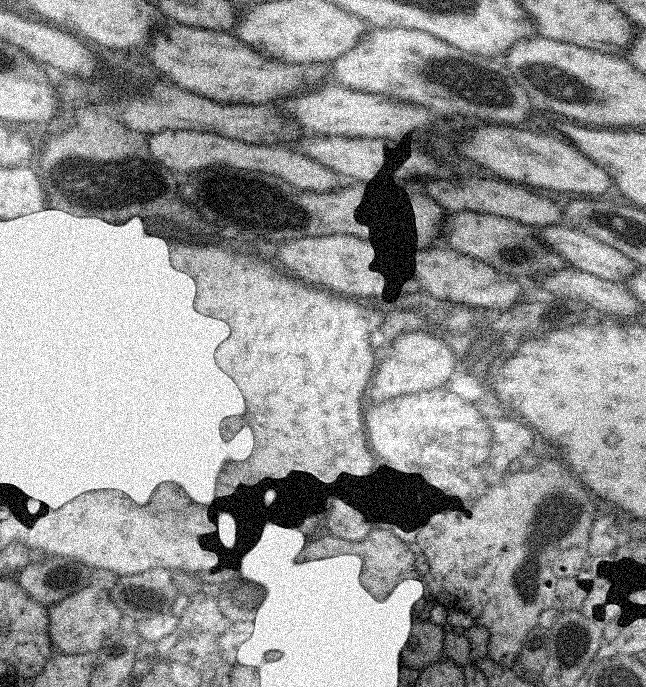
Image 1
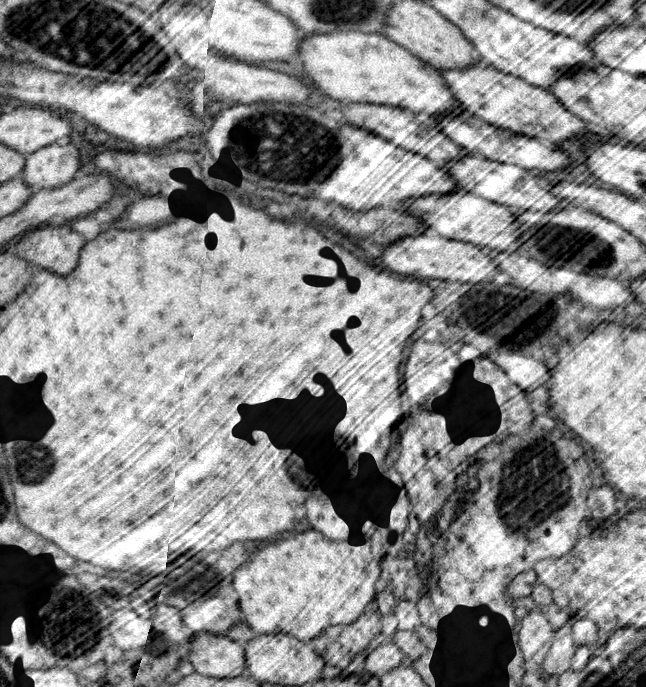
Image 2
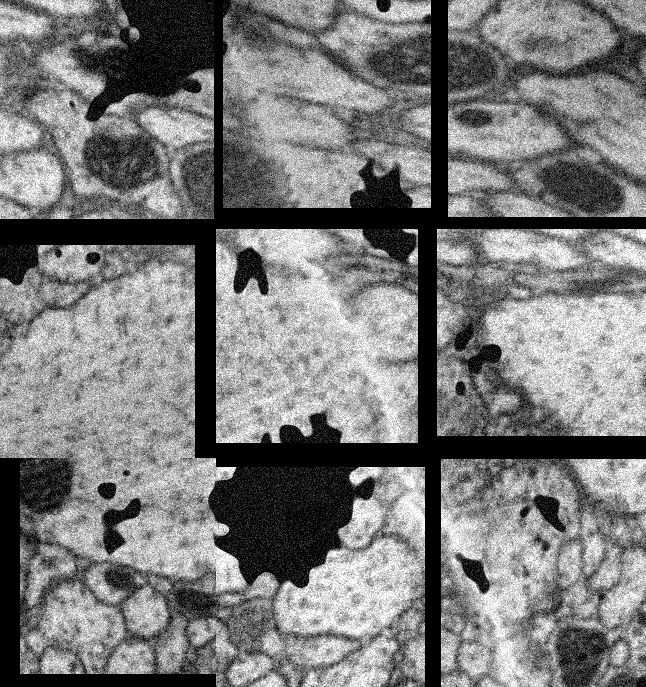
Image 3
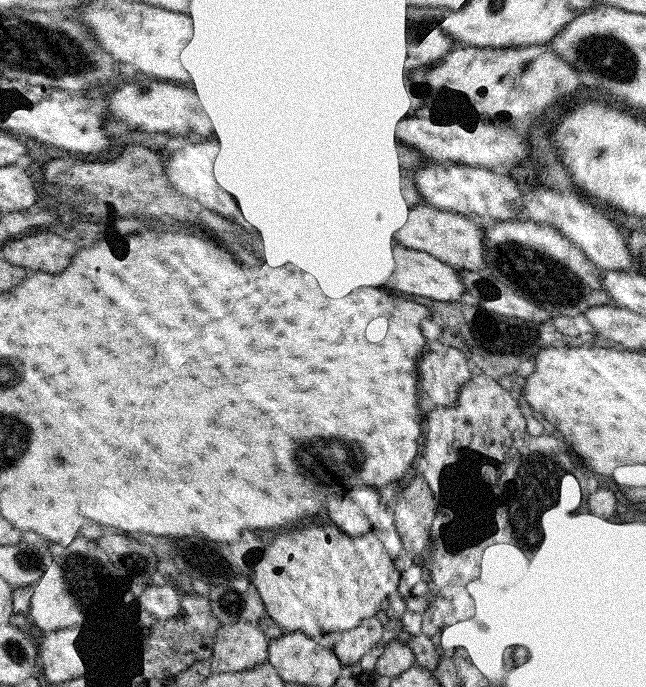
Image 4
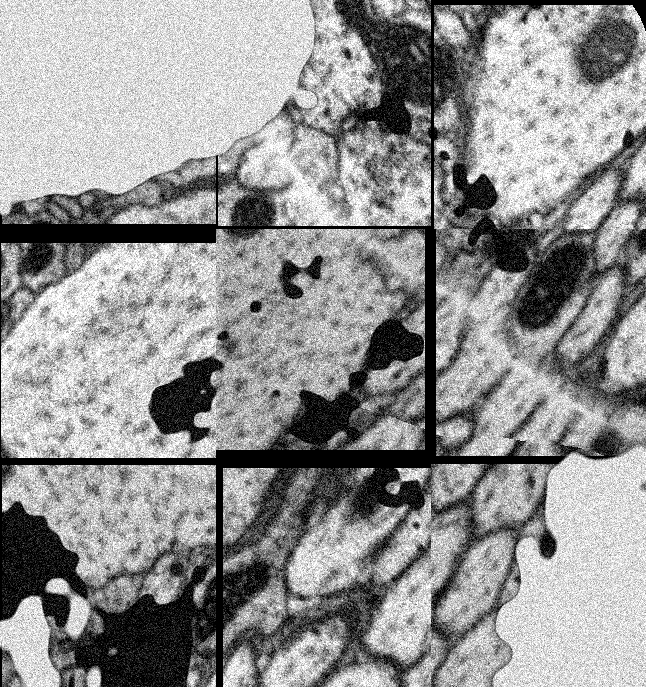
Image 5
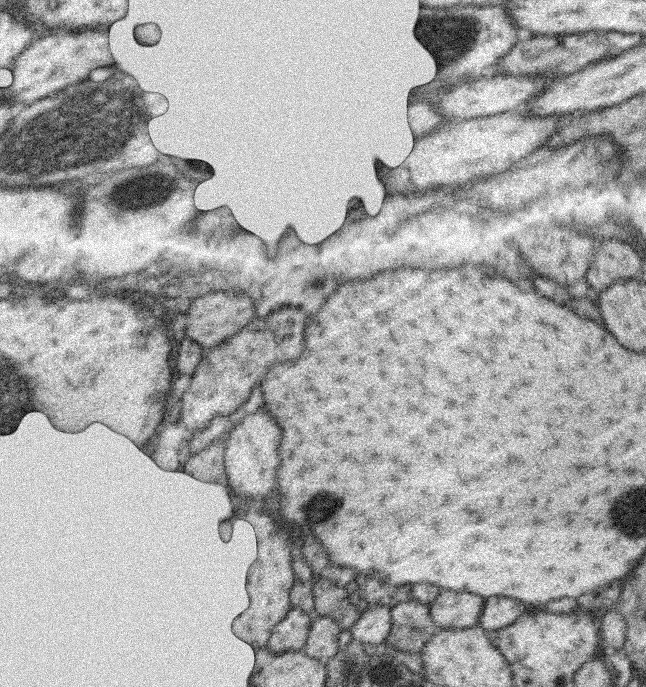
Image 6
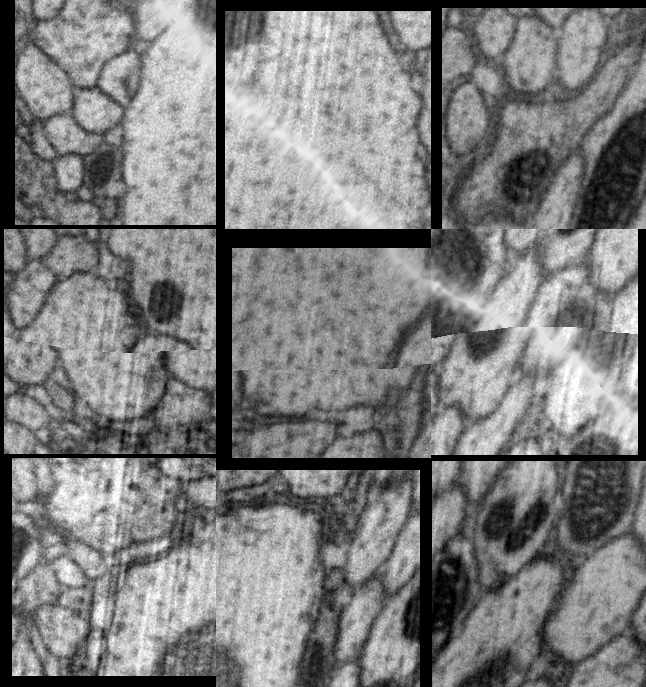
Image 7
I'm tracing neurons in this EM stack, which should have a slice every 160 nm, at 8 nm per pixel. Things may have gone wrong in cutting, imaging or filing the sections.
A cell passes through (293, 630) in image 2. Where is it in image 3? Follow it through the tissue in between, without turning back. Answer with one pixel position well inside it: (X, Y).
(359, 592)

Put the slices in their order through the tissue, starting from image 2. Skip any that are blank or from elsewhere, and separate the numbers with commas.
2, 4, 5, 1, 3, 7, 6

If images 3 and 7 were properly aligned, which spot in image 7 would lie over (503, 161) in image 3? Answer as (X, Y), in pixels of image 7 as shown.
(473, 549)

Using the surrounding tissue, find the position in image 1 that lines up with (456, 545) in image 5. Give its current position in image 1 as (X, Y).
(340, 71)

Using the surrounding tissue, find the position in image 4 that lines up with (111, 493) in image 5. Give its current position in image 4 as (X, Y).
(70, 345)

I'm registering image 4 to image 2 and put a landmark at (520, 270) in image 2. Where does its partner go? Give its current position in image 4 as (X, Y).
(510, 301)

